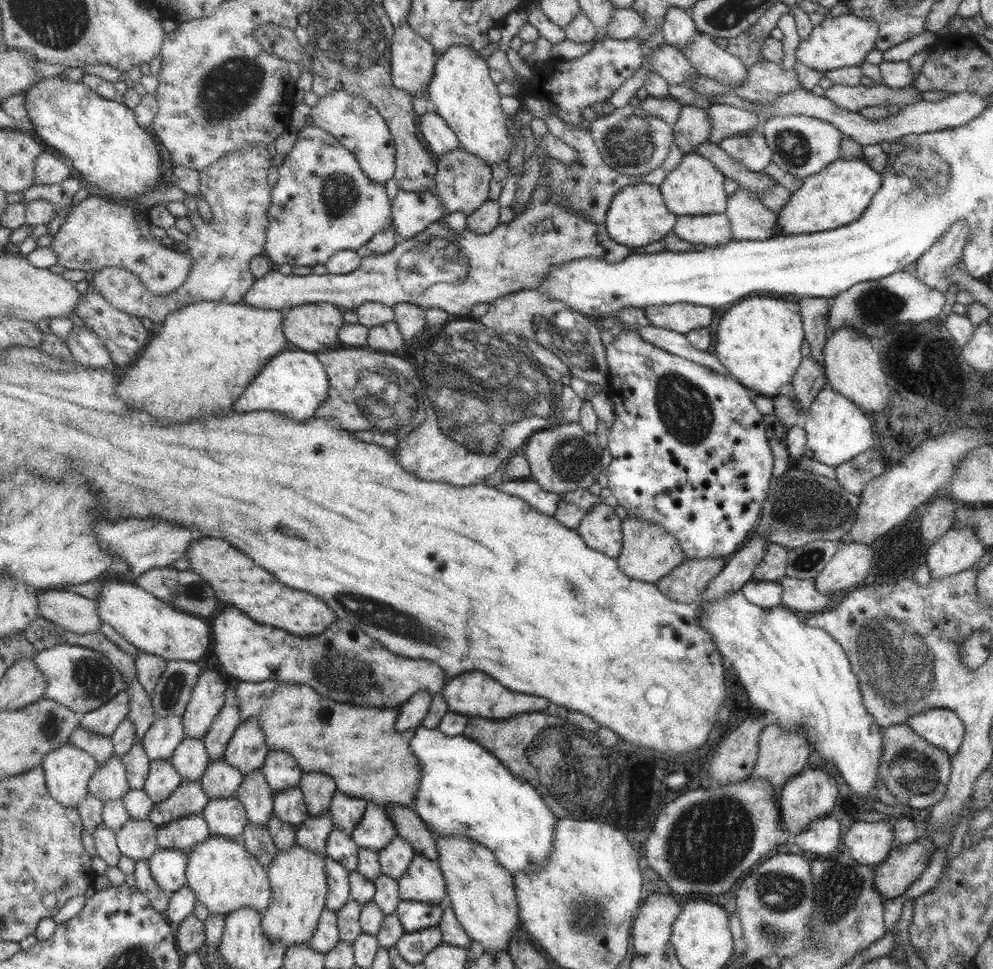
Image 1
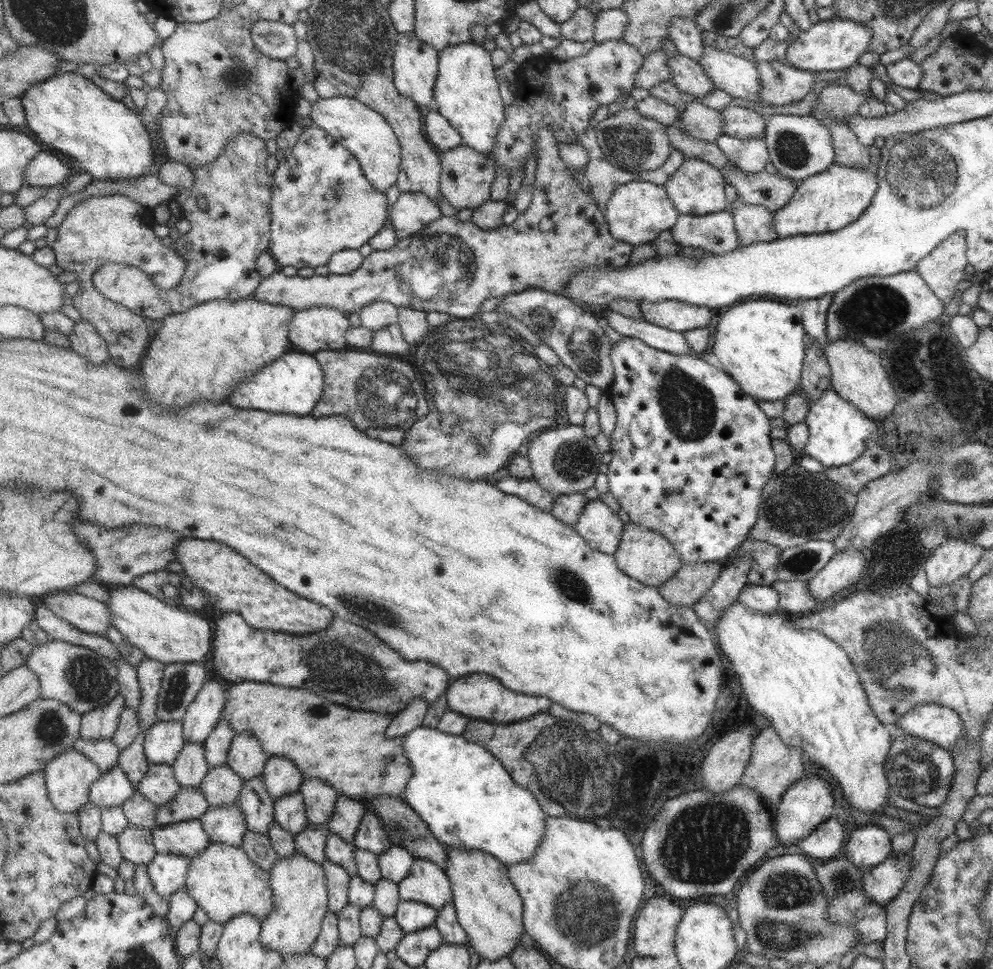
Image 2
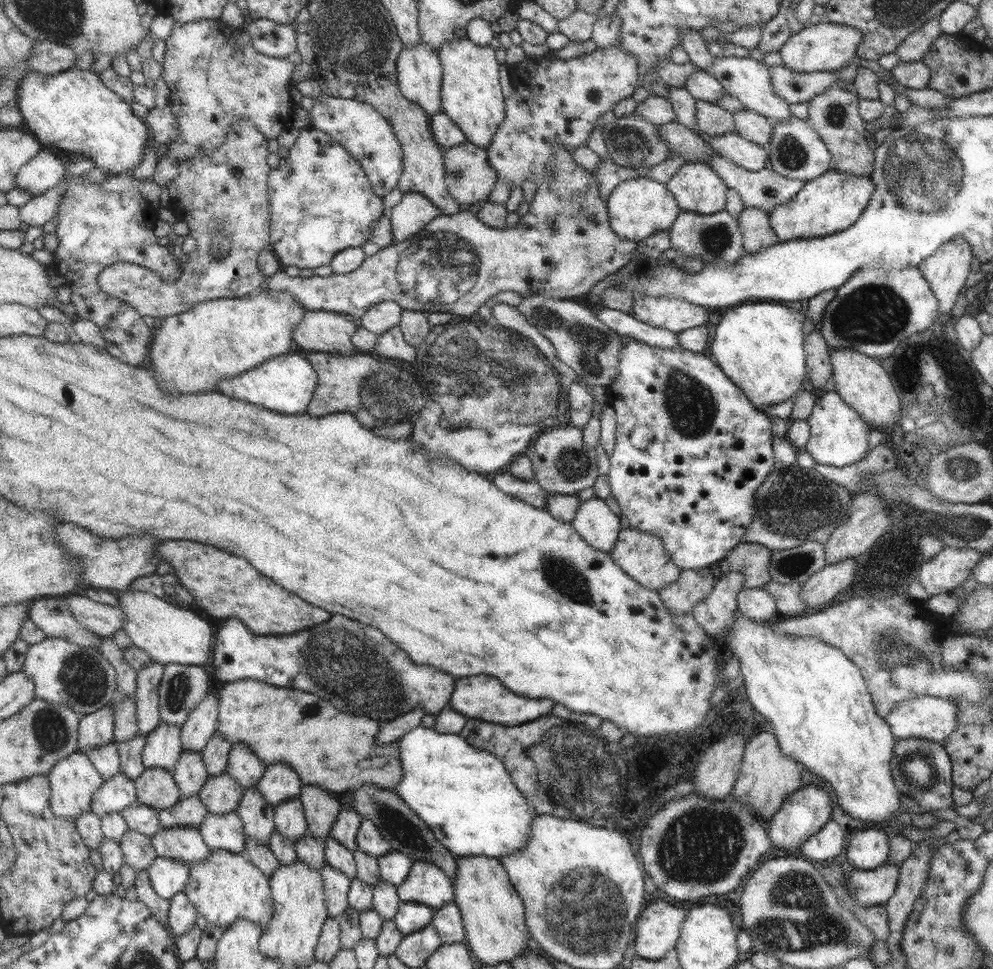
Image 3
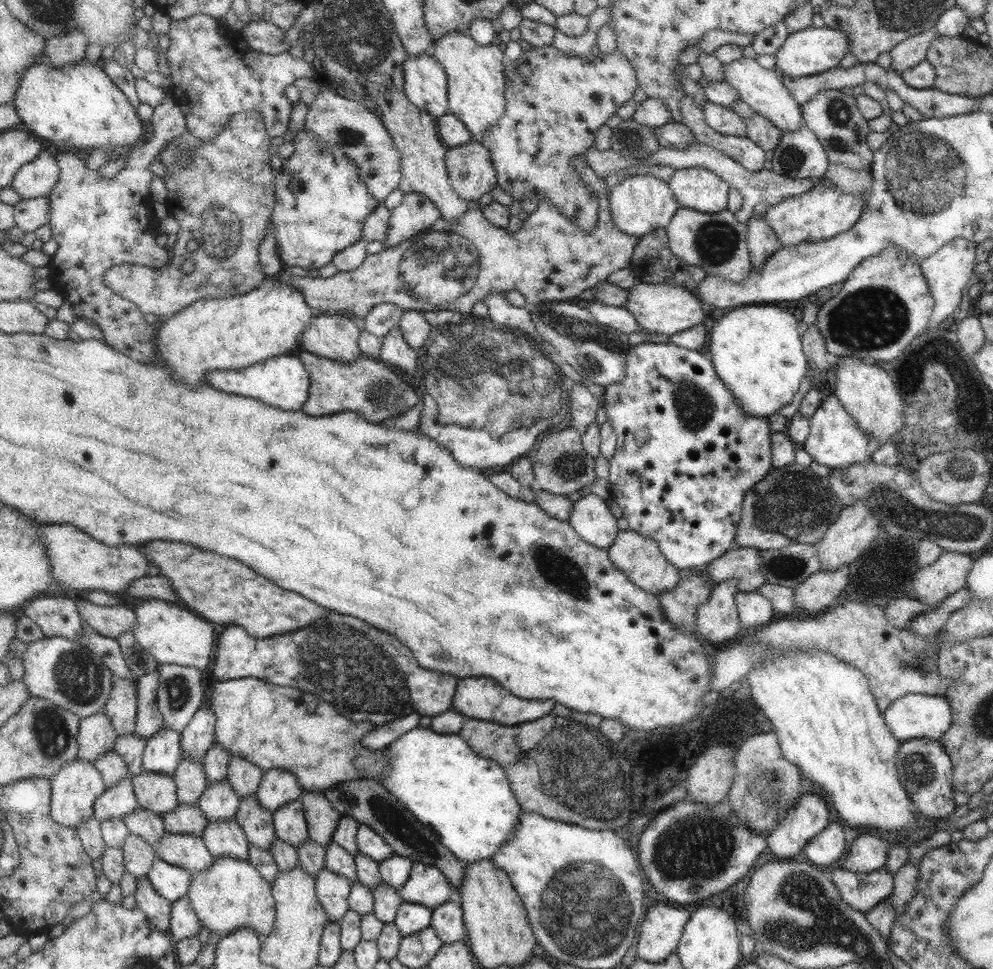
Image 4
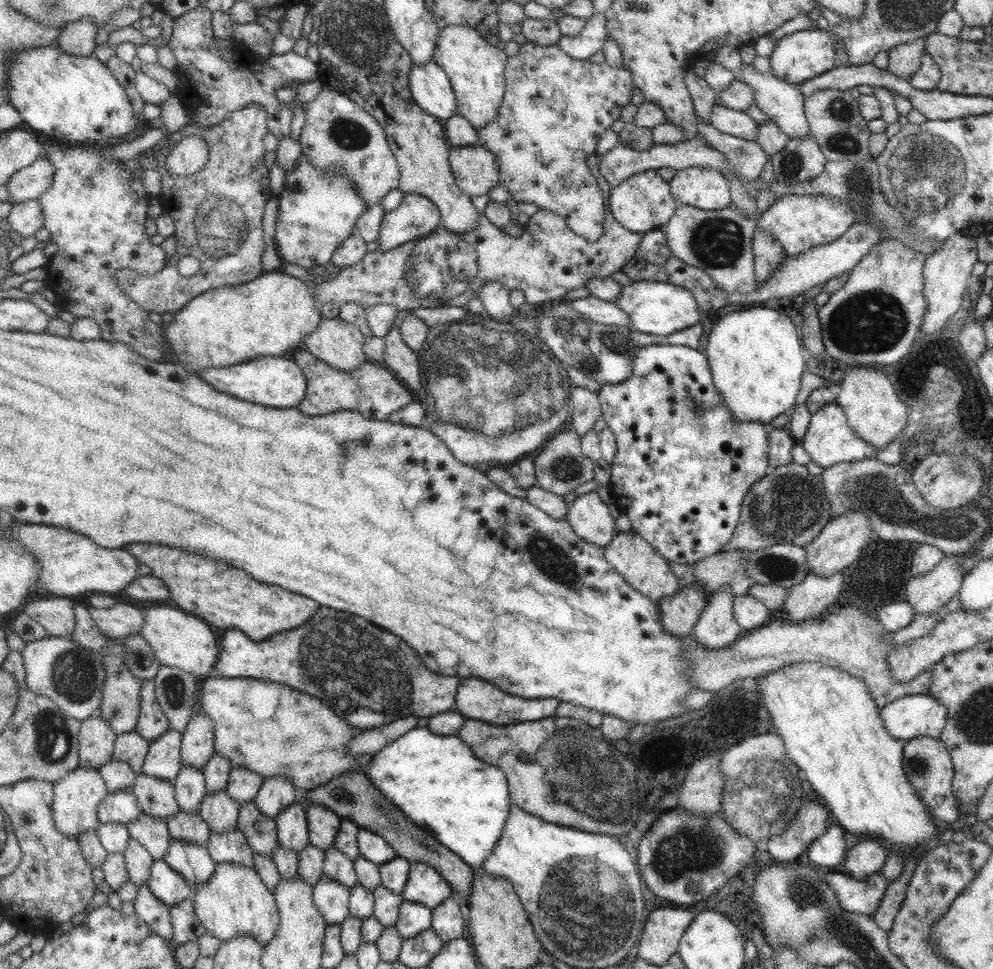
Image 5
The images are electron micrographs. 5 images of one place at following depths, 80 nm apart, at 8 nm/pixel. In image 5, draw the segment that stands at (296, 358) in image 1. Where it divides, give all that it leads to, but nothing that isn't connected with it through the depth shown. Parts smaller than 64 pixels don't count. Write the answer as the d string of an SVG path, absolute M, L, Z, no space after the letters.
M263 356L251 362L228 366L227 368L204 368L200 370L201 380L213 386L215 390L233 397L239 397L255 404L273 408L297 408L306 399L307 377L299 363L294 359L280 356Z

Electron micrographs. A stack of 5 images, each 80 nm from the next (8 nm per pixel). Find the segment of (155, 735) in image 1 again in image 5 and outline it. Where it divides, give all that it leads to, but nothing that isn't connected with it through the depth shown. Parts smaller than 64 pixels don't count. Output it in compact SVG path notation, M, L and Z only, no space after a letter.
M169 729L151 744L143 774L173 782L184 768L182 760L183 735Z

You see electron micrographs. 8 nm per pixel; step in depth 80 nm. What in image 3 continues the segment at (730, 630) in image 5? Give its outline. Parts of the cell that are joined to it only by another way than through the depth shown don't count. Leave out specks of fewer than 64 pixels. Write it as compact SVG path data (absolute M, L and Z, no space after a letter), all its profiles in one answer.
M726 572L717 577L710 594L696 604L691 615L699 625L703 625L704 631L720 638L737 611L738 592L743 588L745 578L742 572Z

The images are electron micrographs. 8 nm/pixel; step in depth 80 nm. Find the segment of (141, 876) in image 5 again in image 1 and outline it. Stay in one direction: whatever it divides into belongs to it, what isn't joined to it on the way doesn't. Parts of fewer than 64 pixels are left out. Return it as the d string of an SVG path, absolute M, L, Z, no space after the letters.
M131 819L116 832L118 847L123 855L139 860L150 860L161 846L158 844L158 829L149 819Z

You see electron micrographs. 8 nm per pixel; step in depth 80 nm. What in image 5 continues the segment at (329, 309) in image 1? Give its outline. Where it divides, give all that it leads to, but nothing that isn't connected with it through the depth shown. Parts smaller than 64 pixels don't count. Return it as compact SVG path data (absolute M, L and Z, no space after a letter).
M335 317L321 320L319 328L303 339L303 346L319 360L353 372L368 359L364 351L365 342L366 336L357 326Z

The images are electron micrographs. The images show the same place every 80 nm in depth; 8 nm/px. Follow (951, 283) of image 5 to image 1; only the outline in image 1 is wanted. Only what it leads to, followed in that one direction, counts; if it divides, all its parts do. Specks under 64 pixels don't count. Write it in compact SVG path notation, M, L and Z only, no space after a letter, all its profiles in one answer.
M965 221L951 223L935 244L919 256L913 276L937 292L946 292L951 283L947 281L945 272L962 261L962 249L969 233Z

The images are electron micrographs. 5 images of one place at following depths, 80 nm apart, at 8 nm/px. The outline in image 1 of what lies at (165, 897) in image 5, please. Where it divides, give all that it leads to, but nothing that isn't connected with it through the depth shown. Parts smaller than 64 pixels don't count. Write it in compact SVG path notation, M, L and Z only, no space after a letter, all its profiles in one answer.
M162 846L150 859L150 868L160 885L169 892L177 892L188 885L189 852L181 849L164 849Z

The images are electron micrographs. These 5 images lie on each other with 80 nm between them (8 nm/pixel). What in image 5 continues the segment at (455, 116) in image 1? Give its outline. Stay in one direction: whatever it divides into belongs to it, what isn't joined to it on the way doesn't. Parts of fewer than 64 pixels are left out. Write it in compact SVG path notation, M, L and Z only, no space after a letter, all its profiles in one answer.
M448 26L440 33L434 61L440 64L449 77L454 97L457 101L457 114L462 116L476 131L489 124L498 114L503 98L503 66L505 54L495 46L483 42L473 27Z

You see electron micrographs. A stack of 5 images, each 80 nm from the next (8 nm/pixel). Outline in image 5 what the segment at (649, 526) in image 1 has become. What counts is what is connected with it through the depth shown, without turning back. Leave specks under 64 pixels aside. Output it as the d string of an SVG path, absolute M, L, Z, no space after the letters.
M631 529L616 531L611 543L605 547L605 557L611 564L611 568L623 576L628 585L631 585L649 600L656 602L662 596L674 595L680 588L677 585L677 578L669 569L668 561L659 554L657 549L653 550L653 546L647 544L647 541L637 536Z

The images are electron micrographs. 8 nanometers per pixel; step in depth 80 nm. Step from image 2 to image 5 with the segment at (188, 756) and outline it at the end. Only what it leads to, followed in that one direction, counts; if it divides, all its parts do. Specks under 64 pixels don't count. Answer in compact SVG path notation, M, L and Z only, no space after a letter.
M184 766L173 782L176 783L179 807L188 813L199 813L203 800L208 796L204 770Z

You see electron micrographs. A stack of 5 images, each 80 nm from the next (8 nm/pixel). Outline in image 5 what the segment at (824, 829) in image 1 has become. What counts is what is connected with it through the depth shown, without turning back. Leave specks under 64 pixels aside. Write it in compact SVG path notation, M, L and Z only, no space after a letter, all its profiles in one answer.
M831 826L827 828L827 832L824 832L807 847L803 861L809 860L809 864L819 864L827 868L841 864L847 849L845 840L847 836L843 834L843 830L837 826Z

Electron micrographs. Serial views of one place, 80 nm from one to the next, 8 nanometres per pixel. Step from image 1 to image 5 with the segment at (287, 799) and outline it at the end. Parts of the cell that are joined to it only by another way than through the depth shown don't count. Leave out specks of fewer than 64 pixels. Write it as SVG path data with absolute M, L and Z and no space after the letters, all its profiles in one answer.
M296 802L276 818L281 847L301 852L311 844L306 809L303 802Z

